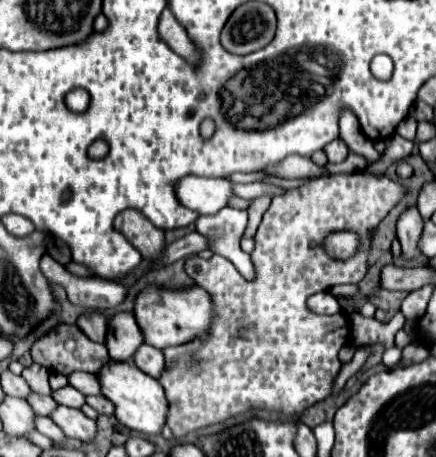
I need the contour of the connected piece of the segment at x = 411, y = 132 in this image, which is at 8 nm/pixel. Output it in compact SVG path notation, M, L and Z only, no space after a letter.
M406 117L400 125L398 125L398 131L396 131L398 135L402 135L404 139L414 139L416 137L416 119L412 119L412 117Z

